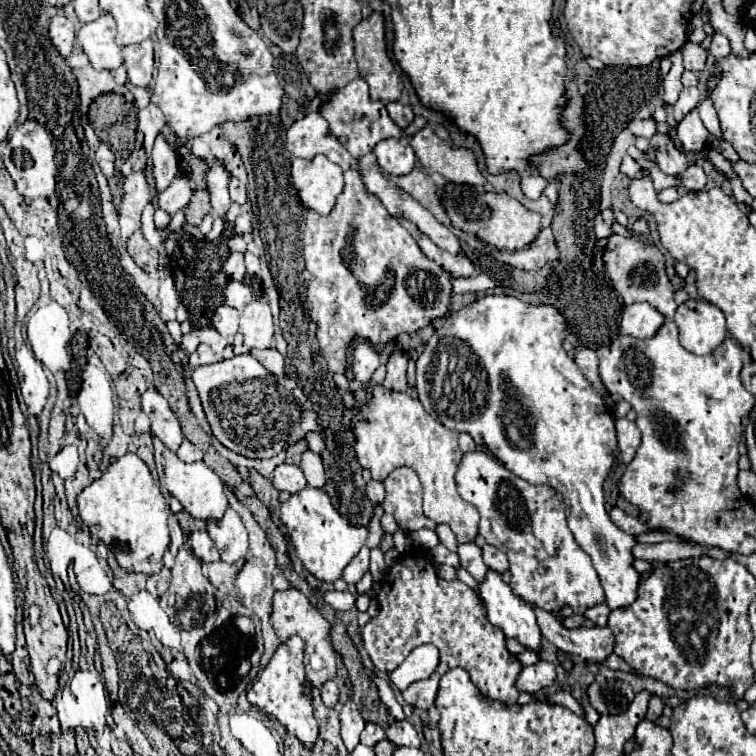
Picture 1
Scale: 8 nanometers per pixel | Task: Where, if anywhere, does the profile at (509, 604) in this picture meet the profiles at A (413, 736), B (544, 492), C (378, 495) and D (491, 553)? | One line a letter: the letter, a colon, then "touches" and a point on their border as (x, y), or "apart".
A: apart
B: touches (520, 596)
C: apart
D: touches (494, 570)

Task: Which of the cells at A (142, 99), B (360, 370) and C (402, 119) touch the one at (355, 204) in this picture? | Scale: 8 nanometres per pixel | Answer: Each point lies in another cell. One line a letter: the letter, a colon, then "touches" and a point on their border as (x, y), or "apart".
A: apart
B: touches (351, 344)
C: apart

